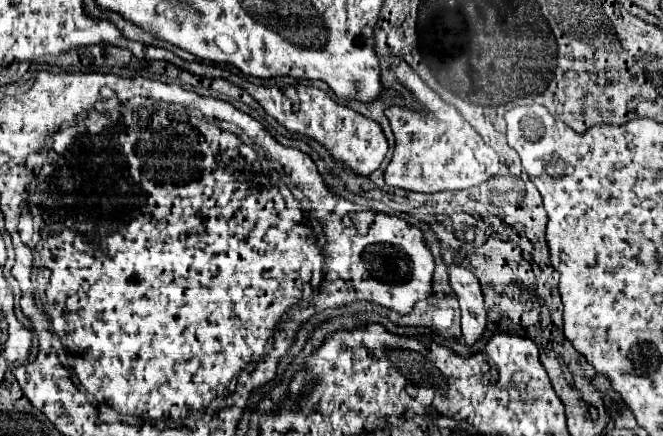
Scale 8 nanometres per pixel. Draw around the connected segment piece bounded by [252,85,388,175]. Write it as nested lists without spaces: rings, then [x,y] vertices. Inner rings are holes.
[[[262,85],[256,89],[258,91],[252,91],[252,95],[264,107],[264,111],[268,115],[278,119],[290,131],[308,135],[314,141],[322,143],[334,155],[334,159],[338,163],[350,165],[360,175],[370,175],[384,161],[386,151],[388,151],[388,141],[382,133],[382,127],[376,121],[356,113],[354,109],[350,109],[338,101],[332,101],[332,97],[326,91],[316,89],[316,87],[300,87],[298,89],[300,105],[298,105],[298,111],[294,111],[292,101],[288,99],[288,95],[282,89],[272,87],[272,85],[268,85],[268,87]]]

